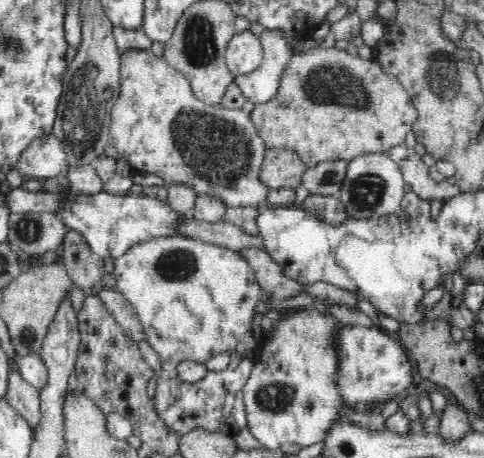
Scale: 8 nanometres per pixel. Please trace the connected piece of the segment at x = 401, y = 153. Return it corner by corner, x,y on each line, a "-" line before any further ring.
400,144
388,151
389,156
400,166
404,183
428,202
432,199
447,200
461,192
458,184
450,184
446,180
436,182
428,175
429,167
413,147

